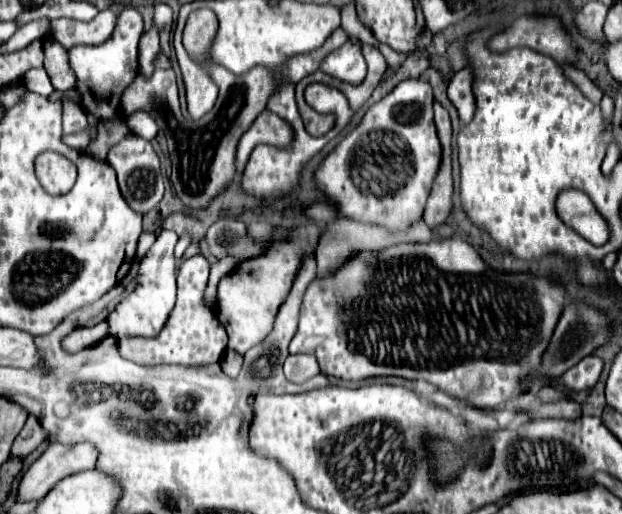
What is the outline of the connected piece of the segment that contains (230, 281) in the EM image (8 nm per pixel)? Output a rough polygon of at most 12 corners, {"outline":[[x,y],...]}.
{"outline":[[296,245],[240,263],[216,315],[242,355],[270,333],[298,271]]}

